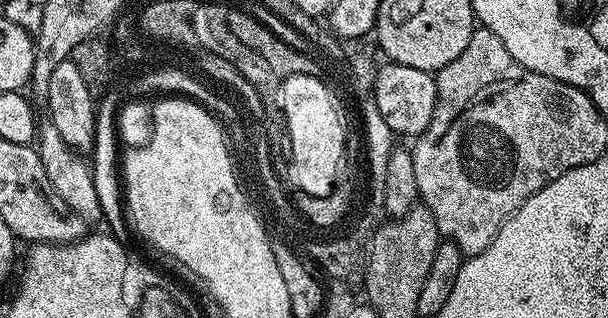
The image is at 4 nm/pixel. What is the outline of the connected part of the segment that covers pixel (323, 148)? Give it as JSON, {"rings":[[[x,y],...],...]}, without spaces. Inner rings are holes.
{"rings":[[[299,74],[290,82],[278,83],[277,97],[284,101],[289,112],[291,131],[285,134],[291,142],[291,178],[294,189],[307,192],[311,197],[326,199],[339,181],[339,169],[343,166],[343,153],[347,150],[347,134],[343,131],[343,118],[335,107],[330,85],[310,82]]]}

